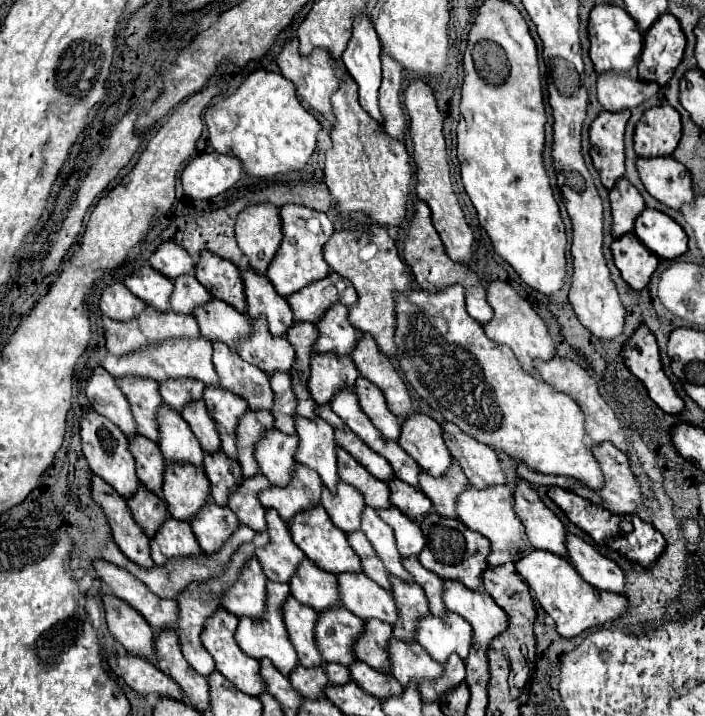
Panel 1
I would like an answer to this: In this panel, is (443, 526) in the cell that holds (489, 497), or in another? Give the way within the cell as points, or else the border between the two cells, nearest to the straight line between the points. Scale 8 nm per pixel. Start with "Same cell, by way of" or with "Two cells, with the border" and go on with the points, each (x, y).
Two cells, with the border (458, 518), (471, 531), (481, 533), (481, 535), (484, 535), (489, 540), (488, 566)

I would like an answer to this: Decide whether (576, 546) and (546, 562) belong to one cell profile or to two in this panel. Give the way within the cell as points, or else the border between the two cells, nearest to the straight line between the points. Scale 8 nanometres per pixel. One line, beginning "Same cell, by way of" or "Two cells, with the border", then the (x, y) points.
Two cells, with the border (566, 557), (589, 585), (601, 591), (612, 591), (613, 593), (623, 595)

